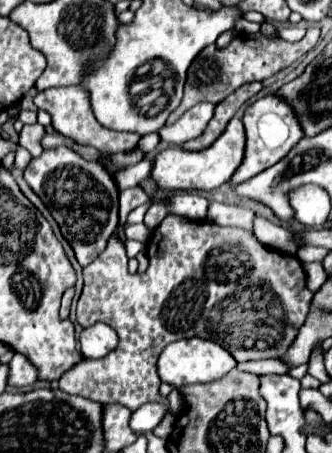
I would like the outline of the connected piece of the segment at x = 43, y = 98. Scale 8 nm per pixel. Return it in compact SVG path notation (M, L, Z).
M70 85L66 87L52 87L52 89L44 89L38 91L34 105L46 113L52 115L52 125L58 133L62 133L64 137L74 139L80 145L90 145L96 147L102 153L120 153L132 151L138 145L140 135L130 132L117 132L102 129L102 125L96 121L92 109L90 109L90 98L88 93L84 93L84 88L80 85Z

